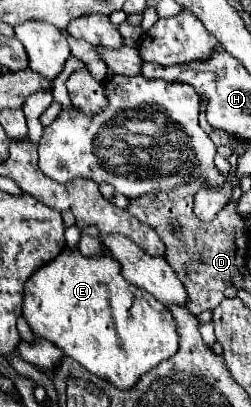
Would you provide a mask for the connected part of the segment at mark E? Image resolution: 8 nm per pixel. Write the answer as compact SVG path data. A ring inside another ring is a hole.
M78 249L62 251L48 267L36 271L32 281L26 283L22 315L36 337L52 341L64 351L64 355L76 359L84 369L96 377L116 385L118 389L130 389L136 381L158 363L170 359L178 351L180 335L176 321L162 303L156 303L152 295L140 291L136 285L122 277L120 263L110 255L84 257Z

